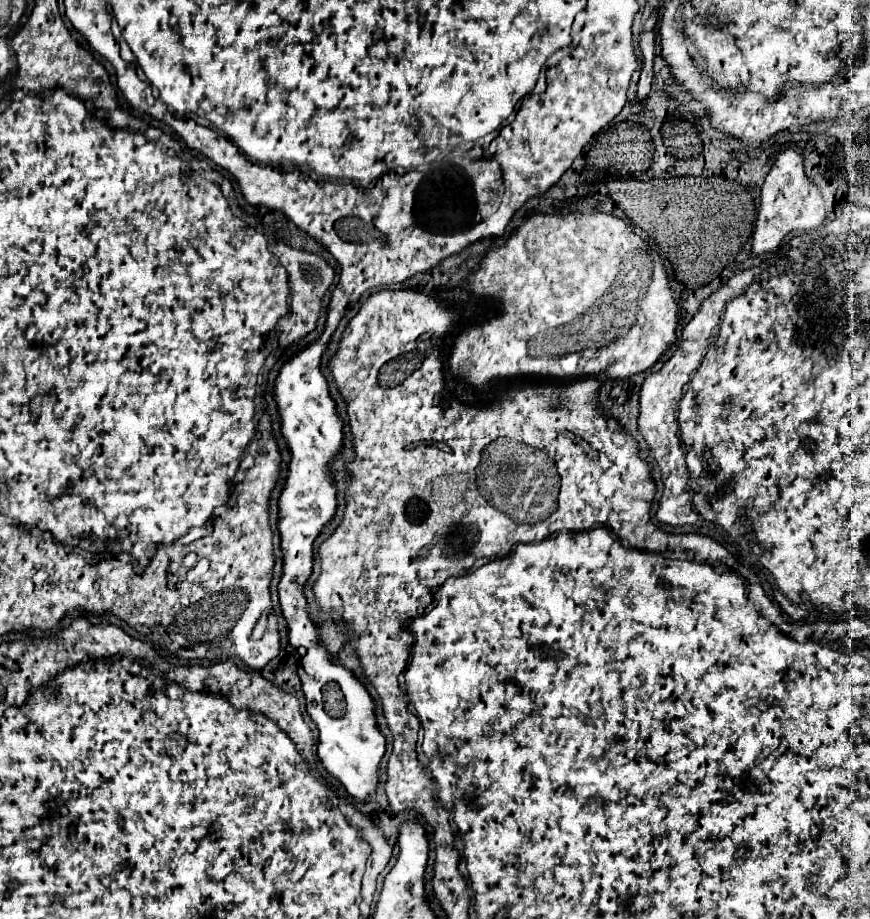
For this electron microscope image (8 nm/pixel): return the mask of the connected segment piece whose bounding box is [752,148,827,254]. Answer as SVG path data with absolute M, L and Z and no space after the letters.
M792 148L778 154L761 187L760 210L752 234L752 252L774 252L782 238L790 232L802 232L818 228L826 218L823 197L804 172L804 156Z

